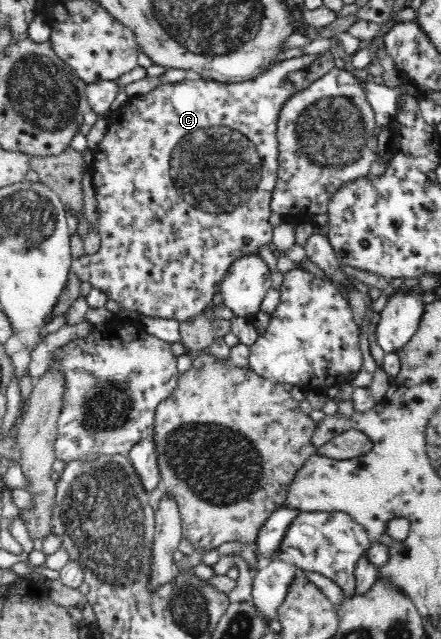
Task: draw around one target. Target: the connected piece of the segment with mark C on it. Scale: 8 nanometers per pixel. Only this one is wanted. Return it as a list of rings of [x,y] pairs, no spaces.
[[[336,38],[326,42],[323,52],[302,54],[280,63],[270,66],[261,74],[252,79],[242,80],[236,83],[224,83],[216,80],[204,79],[192,76],[176,83],[162,82],[155,89],[147,93],[140,93],[128,97],[124,104],[112,112],[107,118],[107,130],[92,152],[93,158],[90,165],[90,173],[96,196],[96,211],[100,235],[100,249],[92,255],[82,255],[75,259],[71,265],[72,271],[81,281],[88,281],[94,288],[104,292],[108,299],[118,301],[122,309],[136,312],[140,317],[160,317],[161,319],[176,319],[176,321],[191,321],[204,312],[212,296],[220,292],[220,283],[230,268],[230,264],[242,255],[258,255],[260,245],[268,245],[272,241],[273,225],[268,222],[271,207],[269,201],[271,191],[277,182],[278,169],[278,140],[277,121],[284,102],[297,91],[310,87],[315,79],[326,75],[336,65],[336,51],[339,41]]]

